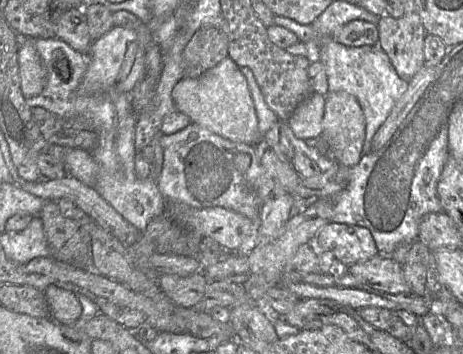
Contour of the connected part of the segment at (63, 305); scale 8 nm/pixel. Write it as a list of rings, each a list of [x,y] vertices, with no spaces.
[[[50,285],[44,290],[51,317],[59,324],[70,326],[82,314],[77,295],[66,289]]]

